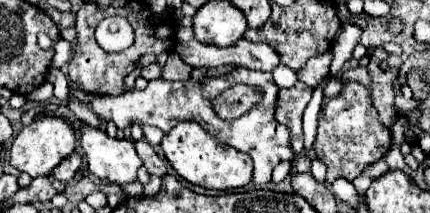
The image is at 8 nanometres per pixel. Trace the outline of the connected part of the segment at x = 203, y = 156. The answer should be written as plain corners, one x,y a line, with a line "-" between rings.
178,123
172,131
164,133
162,151
174,171
188,183
224,191
244,187
252,181
252,159
248,159
248,155
244,155
242,151
238,153
234,147
218,143
198,123

